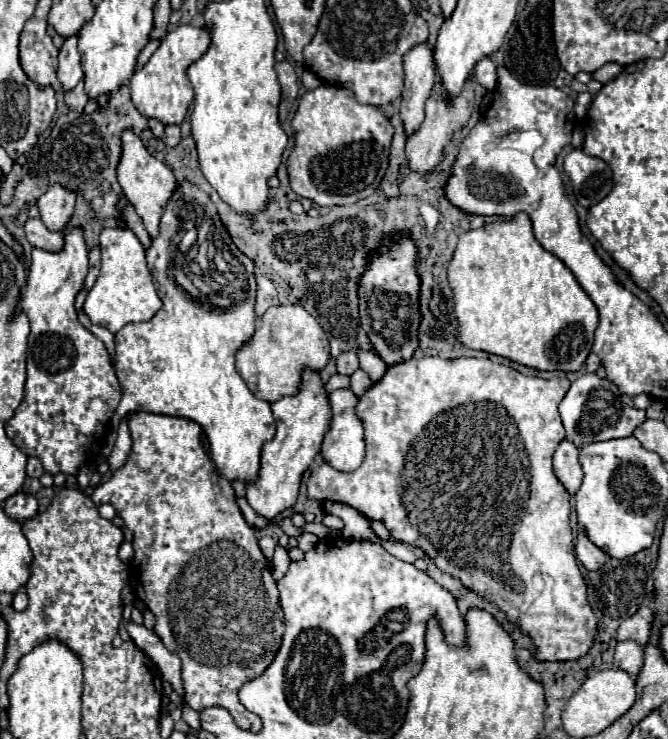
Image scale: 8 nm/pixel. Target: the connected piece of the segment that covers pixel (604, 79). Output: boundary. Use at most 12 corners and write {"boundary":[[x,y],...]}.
{"boundary":[[616,63],[600,67],[592,73],[602,85],[612,81],[620,71]]}

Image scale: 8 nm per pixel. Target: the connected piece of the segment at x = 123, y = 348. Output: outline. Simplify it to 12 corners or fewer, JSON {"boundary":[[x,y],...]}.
{"boundary":[[178,183],[146,259],[164,305],[116,333],[126,413],[202,425],[228,481],[276,433],[236,371],[254,263]]}

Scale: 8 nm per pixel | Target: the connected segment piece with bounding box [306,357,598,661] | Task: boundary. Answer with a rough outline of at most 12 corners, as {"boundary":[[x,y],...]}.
{"boundary":[[410,359],[358,401],[354,507],[504,611],[598,633],[552,471],[568,379]]}

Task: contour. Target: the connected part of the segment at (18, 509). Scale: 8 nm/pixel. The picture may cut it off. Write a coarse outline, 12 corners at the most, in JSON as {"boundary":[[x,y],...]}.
{"boundary":[[18,491],[4,501],[4,511],[16,521],[36,517],[38,501]]}

